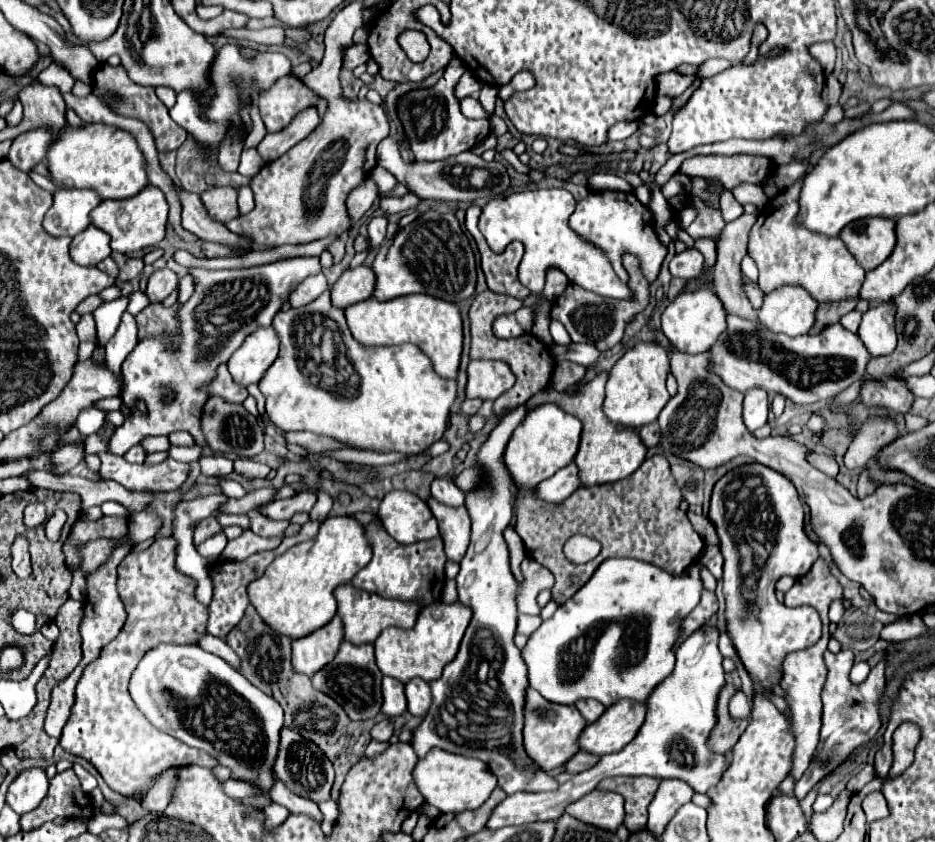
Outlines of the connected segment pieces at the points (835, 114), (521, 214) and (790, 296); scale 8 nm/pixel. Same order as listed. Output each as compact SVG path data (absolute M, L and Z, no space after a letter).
M842 104L830 106L828 112L826 112L826 124L824 124L824 126L828 126L828 124L838 124L842 118L844 118L844 108L842 108Z
M552 188L552 190L530 190L512 194L508 198L492 198L480 214L480 232L484 234L488 246L494 252L504 252L506 244L520 240L526 248L524 258L520 262L520 282L532 292L540 294L544 288L546 272L550 268L562 270L570 282L598 292L608 298L620 298L620 300L632 300L632 290L628 284L620 282L616 272L610 268L610 262L598 248L592 244L586 244L572 228L568 226L568 218L574 212L576 200L574 196L564 188Z
M786 284L766 294L758 320L762 320L770 330L794 338L806 334L814 326L816 308L818 302L808 294L808 290Z

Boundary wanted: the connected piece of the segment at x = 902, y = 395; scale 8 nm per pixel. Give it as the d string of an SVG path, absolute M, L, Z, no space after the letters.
M886 378L886 380L868 380L860 390L860 400L866 406L882 406L894 414L906 414L914 402L906 380Z

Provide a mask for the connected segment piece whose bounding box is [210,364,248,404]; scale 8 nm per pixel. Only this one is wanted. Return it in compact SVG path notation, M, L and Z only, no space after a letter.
M222 364L222 368L218 368L218 376L216 376L214 384L210 384L210 394L212 396L222 396L228 402L242 404L248 396L248 390L246 390L246 386L234 382L226 364Z

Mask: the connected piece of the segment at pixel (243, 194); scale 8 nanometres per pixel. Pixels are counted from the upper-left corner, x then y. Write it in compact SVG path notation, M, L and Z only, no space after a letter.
M242 186L238 190L238 206L240 206L240 214L248 214L254 208L254 194L250 186Z

